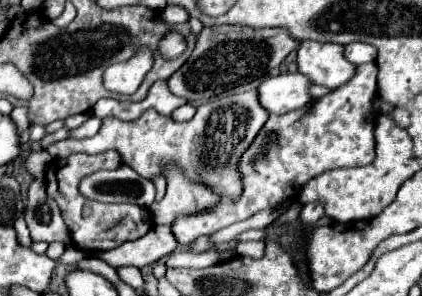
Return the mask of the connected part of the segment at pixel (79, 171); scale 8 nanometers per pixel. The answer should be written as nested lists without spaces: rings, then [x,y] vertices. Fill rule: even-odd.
[[[107,150],[93,156],[79,152],[79,154],[71,154],[69,158],[55,158],[45,172],[47,196],[53,198],[61,210],[65,210],[63,218],[71,230],[73,242],[77,244],[77,248],[85,252],[95,252],[95,250],[103,252],[103,250],[117,248],[127,240],[139,240],[153,226],[151,214],[145,208],[139,208],[135,204],[97,204],[95,200],[87,200],[85,196],[79,194],[77,186],[85,174],[91,174],[95,170],[115,170],[121,164],[123,160],[117,150]],[[85,204],[87,204],[87,210],[85,210]]]

